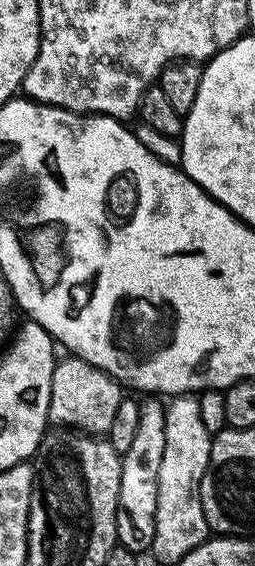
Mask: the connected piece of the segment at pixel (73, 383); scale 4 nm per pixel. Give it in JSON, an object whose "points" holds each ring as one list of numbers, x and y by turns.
{"points":[[68,355,66,359,60,359,53,370,53,382,49,390,48,421,60,428,74,426,80,432,107,433,109,426,113,426,117,406,121,406,125,399,124,389,108,372,102,372,97,366,82,360,80,356]]}

